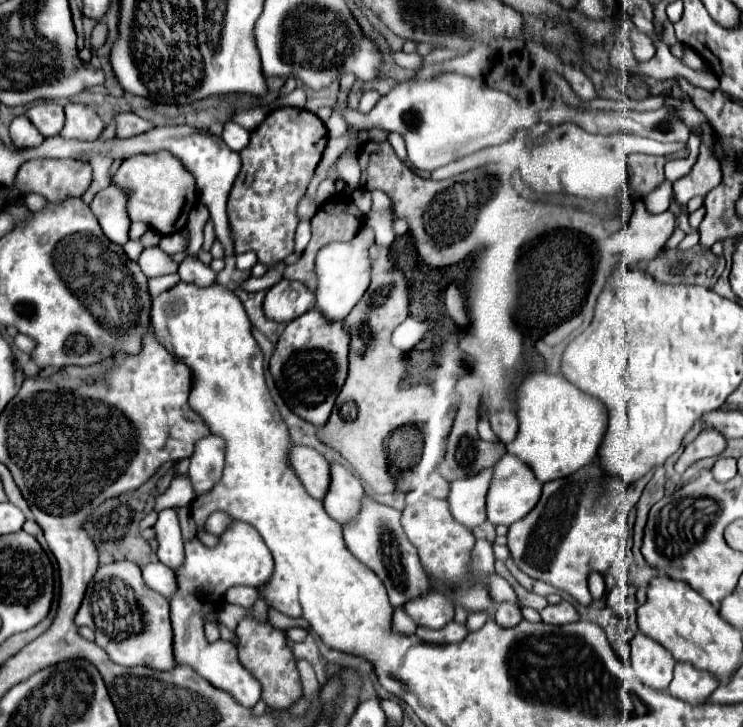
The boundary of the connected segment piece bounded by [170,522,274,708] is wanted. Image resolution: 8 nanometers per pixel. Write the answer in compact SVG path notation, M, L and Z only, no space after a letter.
M234 522L226 534L218 540L214 548L202 546L198 538L184 542L186 558L184 564L176 570L176 586L178 590L170 598L170 618L174 630L174 654L180 664L194 666L194 670L214 684L220 690L228 690L242 706L252 708L262 694L258 680L238 662L236 646L224 640L210 644L204 638L204 622L208 612L216 612L224 602L224 592L230 586L264 586L274 574L274 558L268 546L262 542L262 536L250 526L242 522Z

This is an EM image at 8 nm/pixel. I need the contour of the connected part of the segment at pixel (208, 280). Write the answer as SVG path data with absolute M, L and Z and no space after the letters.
M194 256L184 258L184 262L178 266L178 274L184 282L190 282L196 286L210 286L216 282L216 272L210 270L210 266L202 264Z

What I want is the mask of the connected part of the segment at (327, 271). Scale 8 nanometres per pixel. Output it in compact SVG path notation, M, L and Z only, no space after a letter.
M364 228L350 242L332 242L318 252L316 258L316 274L318 274L318 290L316 290L316 310L320 310L326 318L338 320L346 318L350 310L358 304L362 294L366 294L370 286L370 258L368 248L374 242L374 232Z

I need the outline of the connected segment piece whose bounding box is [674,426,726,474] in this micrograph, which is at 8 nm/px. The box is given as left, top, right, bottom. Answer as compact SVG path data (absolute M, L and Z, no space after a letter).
M704 426L704 430L684 448L684 452L680 454L674 468L676 468L676 472L682 474L696 460L702 460L708 456L718 456L724 452L724 448L726 448L726 438L718 430Z

